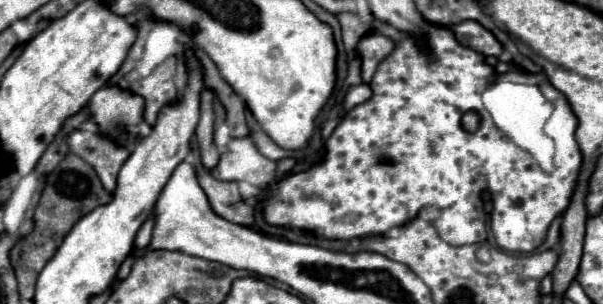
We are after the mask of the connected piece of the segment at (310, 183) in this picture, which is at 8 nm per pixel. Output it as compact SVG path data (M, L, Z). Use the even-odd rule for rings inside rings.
M429 25L421 31L419 37L403 33L403 37L395 43L391 55L387 55L371 81L373 97L357 107L353 107L343 123L337 125L333 135L327 141L327 153L321 163L309 167L303 173L295 173L277 185L271 187L265 197L265 221L271 225L287 225L295 229L323 229L329 239L349 241L357 237L383 235L391 227L399 227L419 215L421 209L433 207L439 215L439 237L451 245L471 245L481 243L487 237L485 215L483 215L483 181L493 197L493 213L491 227L495 241L505 251L529 253L537 249L547 235L551 221L565 213L571 203L571 195L577 185L579 169L581 169L581 149L575 141L577 117L567 101L567 97L557 91L553 85L535 79L539 75L531 75L531 83L547 85L547 99L555 105L553 117L547 121L547 133L555 141L555 163L557 169L553 173L537 171L533 161L525 151L515 147L491 121L491 115L483 107L481 95L485 89L497 83L499 75L493 65L487 63L487 57L473 47L461 45L455 39L455 33L449 27ZM467 111L479 113L479 127L475 133L469 133L461 125L461 117Z

